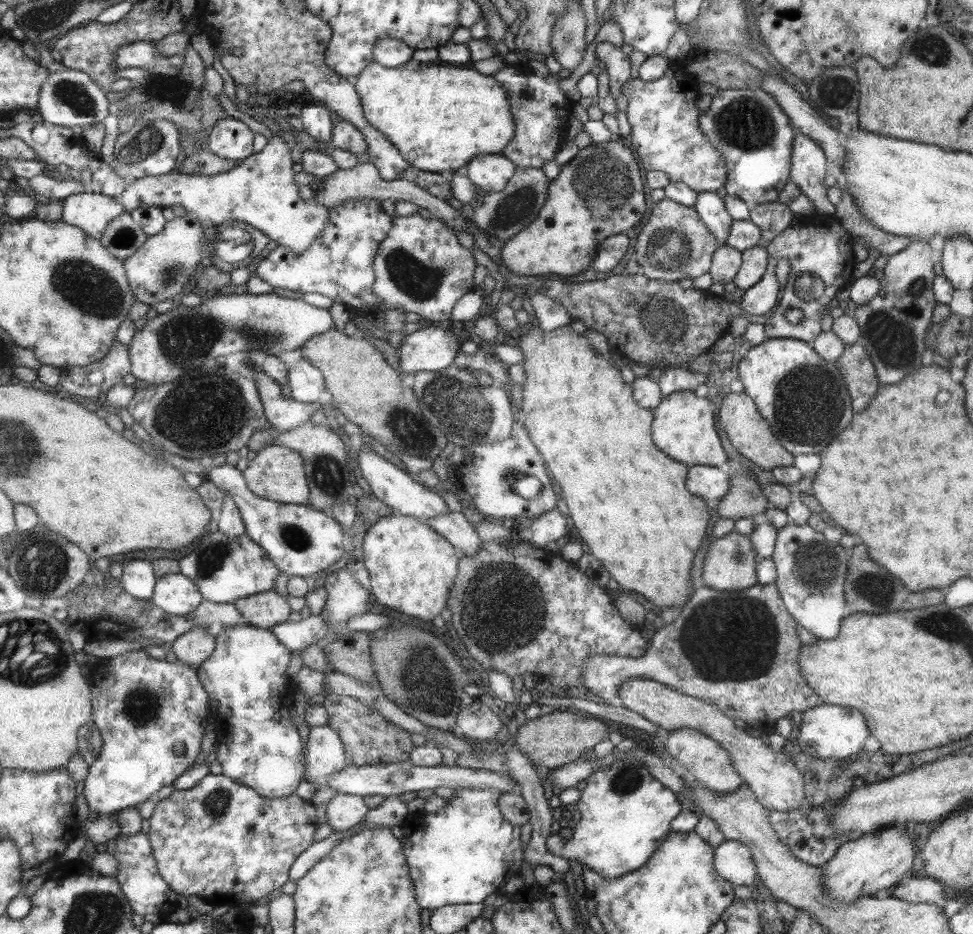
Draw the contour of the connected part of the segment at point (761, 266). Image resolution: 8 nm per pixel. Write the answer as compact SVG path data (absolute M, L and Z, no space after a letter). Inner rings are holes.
M762 244L742 250L740 253L742 261L732 282L738 289L745 291L751 289L751 286L761 280L762 274L766 270L766 262L769 255Z

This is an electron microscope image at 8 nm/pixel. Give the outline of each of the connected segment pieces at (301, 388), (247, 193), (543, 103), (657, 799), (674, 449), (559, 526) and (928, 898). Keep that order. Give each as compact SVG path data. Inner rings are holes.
M303 358L287 368L287 385L290 398L301 403L318 401L326 390L321 373Z
M271 135L261 151L253 152L231 170L212 176L179 174L173 170L159 176L133 179L129 181L127 190L116 199L126 206L127 213L143 205L170 207L180 204L199 219L204 229L222 226L230 220L244 222L275 240L279 246L289 247L299 254L325 228L329 214L327 208L318 204L299 202L291 164L289 146L279 135Z
M509 64L501 65L492 77L507 90L507 102L511 102L511 114L515 114L515 138L511 137L506 144L507 150L501 149L499 154L510 159L515 166L540 168L545 160L553 159L559 142L563 138L563 130L567 128L571 102L565 100L561 90L557 88L555 74L547 72L545 80L533 74L519 72L515 68L509 68ZM529 86L527 94L517 94L521 88Z
M625 755L589 774L577 803L581 818L571 838L565 841L550 835L545 841L547 852L567 859L575 869L589 869L605 878L617 878L645 865L667 839L669 824L681 810L675 794L663 788L647 768L643 761Z
M689 390L677 391L663 397L655 409L655 422L650 424L651 434L655 434L655 447L663 450L663 454L679 463L690 467L695 465L718 467L723 464L725 452L719 444L715 426L713 426L713 412L709 410L709 399L697 397Z
M548 510L533 518L529 528L515 528L517 536L530 545L544 546L550 540L557 542L557 538L565 536L565 513L563 510Z
M910 876L891 890L891 896L910 903L935 903L943 909L946 898L941 895L941 886L929 876Z

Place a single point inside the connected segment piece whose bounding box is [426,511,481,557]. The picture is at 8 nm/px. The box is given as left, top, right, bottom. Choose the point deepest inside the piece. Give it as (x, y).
(452, 526)

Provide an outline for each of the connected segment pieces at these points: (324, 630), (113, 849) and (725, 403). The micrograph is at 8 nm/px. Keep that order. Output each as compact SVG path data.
M320 613L309 615L296 622L282 622L269 628L287 650L305 650L308 646L322 643L330 634L330 626Z
M143 832L135 835L119 835L119 837L107 843L106 852L118 858L119 870L116 874L122 889L130 900L131 907L137 915L156 914L164 916L169 911L178 908L175 896L177 893L170 889L170 886L163 880L156 867L156 860L153 856L153 848L150 840Z
M729 392L723 395L722 403L717 411L717 418L719 418L719 424L723 426L723 430L731 446L733 446L739 454L743 454L743 456L747 458L747 462L751 461L755 466L763 470L791 465L793 458L791 458L790 451L787 451L778 442L770 430L769 423L759 416L757 410L753 400L744 392Z

